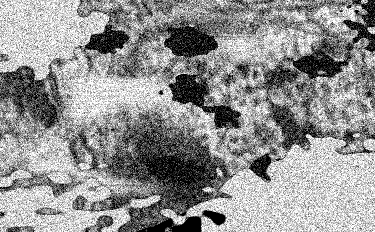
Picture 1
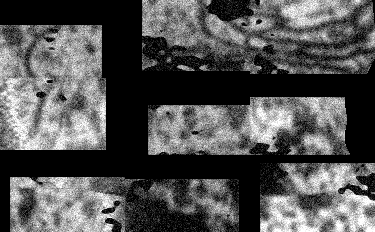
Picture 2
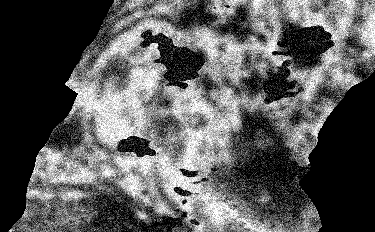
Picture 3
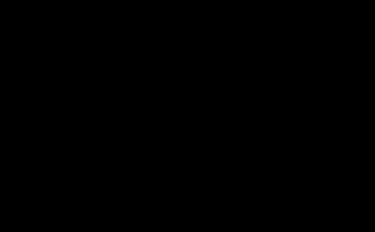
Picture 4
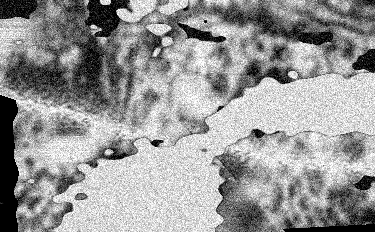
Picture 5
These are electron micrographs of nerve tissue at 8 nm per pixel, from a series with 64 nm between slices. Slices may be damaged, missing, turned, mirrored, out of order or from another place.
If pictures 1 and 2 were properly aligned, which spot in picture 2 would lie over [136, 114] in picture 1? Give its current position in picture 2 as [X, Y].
[92, 137]

